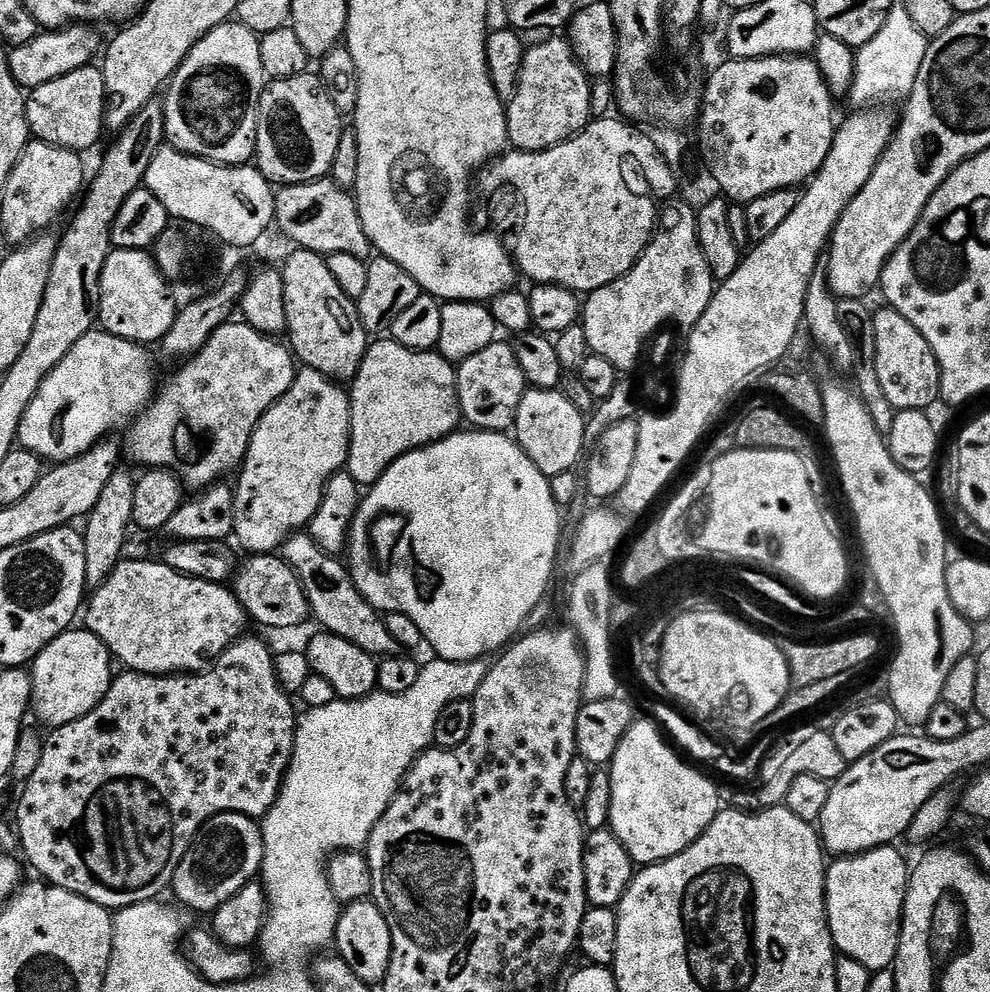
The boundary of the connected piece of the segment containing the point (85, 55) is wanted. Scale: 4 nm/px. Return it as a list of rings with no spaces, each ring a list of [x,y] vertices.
[[[70,24],[67,28],[41,31],[30,42],[12,48],[8,53],[8,65],[12,76],[21,89],[31,90],[46,82],[54,82],[54,78],[62,78],[79,68],[87,68],[92,60],[101,55],[105,47],[105,37],[100,37],[99,27],[92,24]]]

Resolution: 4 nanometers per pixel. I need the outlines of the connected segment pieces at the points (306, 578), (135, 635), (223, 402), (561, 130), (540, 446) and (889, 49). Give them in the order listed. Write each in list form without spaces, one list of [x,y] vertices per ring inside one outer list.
[[[307,534],[289,536],[282,545],[282,557],[289,567],[296,569],[311,615],[323,631],[338,634],[338,638],[354,642],[354,646],[377,658],[393,655],[397,651],[394,638],[390,638],[390,630],[386,630],[384,616],[356,588],[352,573],[337,557],[322,551]]]
[[[121,559],[111,576],[91,593],[86,604],[87,631],[94,633],[109,653],[119,663],[121,660],[125,664],[125,669],[154,676],[196,674],[207,669],[216,657],[245,635],[244,607],[236,601],[235,591],[231,587],[183,576],[163,562],[155,564],[152,560],[128,559]]]
[[[229,322],[215,332],[206,342],[206,346],[197,356],[191,357],[183,366],[172,376],[172,381],[161,390],[156,396],[153,404],[148,404],[152,400],[152,360],[148,357],[149,349],[139,344],[131,344],[129,340],[123,340],[117,336],[112,336],[103,330],[93,330],[87,332],[74,346],[74,350],[70,350],[70,354],[66,354],[66,358],[62,358],[62,362],[58,362],[58,366],[46,378],[46,382],[42,382],[42,386],[38,390],[38,394],[30,402],[30,406],[26,410],[26,414],[20,423],[20,435],[18,437],[19,447],[25,448],[28,452],[43,458],[48,462],[63,462],[73,460],[82,454],[90,451],[95,444],[100,443],[109,434],[115,430],[119,424],[124,424],[127,420],[132,420],[144,408],[144,413],[137,418],[132,424],[132,429],[128,432],[128,444],[126,440],[126,452],[133,456],[140,464],[145,464],[145,469],[166,468],[176,473],[185,485],[192,490],[203,490],[209,488],[212,484],[223,481],[227,472],[235,473],[237,469],[243,465],[244,455],[248,452],[248,447],[252,441],[254,430],[258,426],[258,422],[266,413],[274,407],[277,402],[284,397],[286,390],[290,390],[290,386],[294,382],[298,371],[298,361],[289,345],[281,342],[279,339],[264,336],[258,330],[254,330],[248,324],[243,322]]]
[[[552,34],[549,40],[540,40],[529,47],[522,58],[522,70],[518,78],[518,90],[514,98],[507,101],[508,142],[513,149],[521,152],[544,152],[547,148],[558,146],[570,137],[584,131],[593,119],[590,110],[592,84],[584,67],[576,61],[572,45],[560,34]]]
[[[529,387],[518,406],[514,439],[530,458],[530,462],[534,462],[534,466],[538,466],[544,476],[551,478],[571,472],[576,468],[576,463],[581,463],[586,450],[585,421],[586,416],[560,390]]]
[[[894,2],[882,30],[855,53],[855,72],[849,99],[853,100],[857,107],[864,108],[875,105],[884,98],[907,97],[917,80],[928,45],[928,38],[914,26],[904,4]]]

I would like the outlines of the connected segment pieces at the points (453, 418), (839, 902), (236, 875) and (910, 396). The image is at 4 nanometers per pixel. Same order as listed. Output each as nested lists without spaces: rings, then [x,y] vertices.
[[[380,338],[369,343],[356,379],[350,384],[352,402],[352,441],[348,451],[346,470],[361,486],[371,486],[398,458],[427,444],[445,440],[461,427],[460,403],[456,393],[456,368],[453,361],[439,351],[415,352],[397,344],[391,338]]]
[[[896,846],[872,848],[868,852],[859,852],[857,856],[842,856],[827,865],[828,925],[840,956],[849,956],[854,958],[854,962],[862,962],[862,966],[866,966],[871,973],[891,969],[895,965],[900,949],[900,927],[904,925],[904,903],[908,893],[909,875],[910,864],[904,861],[903,854]]]
[[[223,812],[204,825],[195,844],[182,858],[170,888],[173,893],[176,891],[177,898],[181,900],[179,903],[185,909],[188,907],[196,912],[211,914],[222,906],[222,902],[234,898],[242,886],[253,883],[263,862],[264,833],[261,825],[251,816]]]
[[[887,306],[881,308],[881,312],[877,311],[873,315],[872,321],[874,322],[874,358],[878,370],[878,382],[882,382],[882,391],[886,394],[890,406],[897,412],[906,410],[923,412],[931,409],[931,404],[940,400],[938,358],[934,350],[930,350],[930,342],[926,342],[926,338],[922,338],[922,334],[918,334],[918,330],[914,330],[914,326],[910,326],[910,322],[902,318],[902,314],[898,314],[893,308]]]

